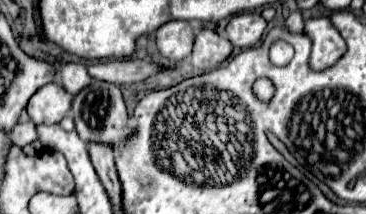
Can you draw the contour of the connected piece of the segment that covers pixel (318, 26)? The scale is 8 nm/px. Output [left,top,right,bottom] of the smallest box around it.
[304,17,345,71]

